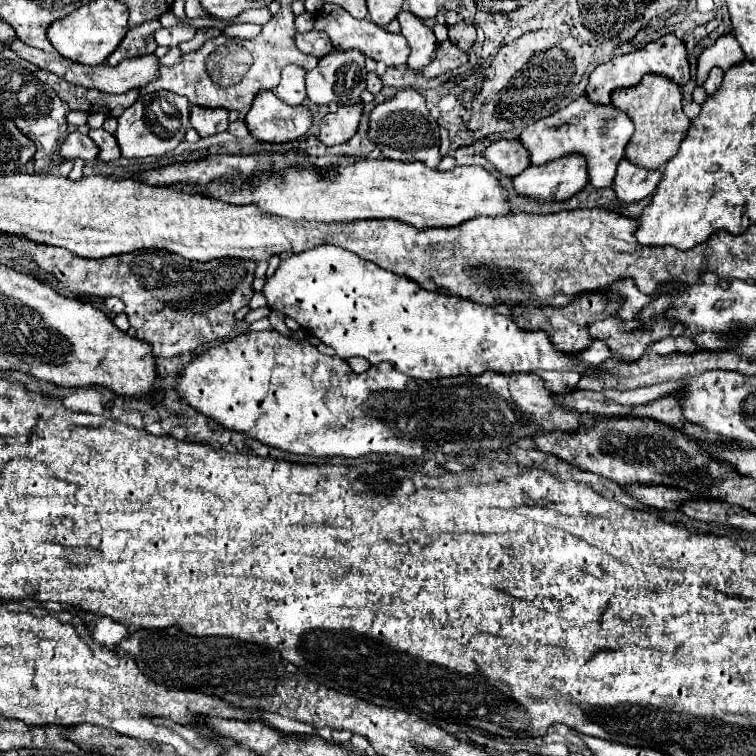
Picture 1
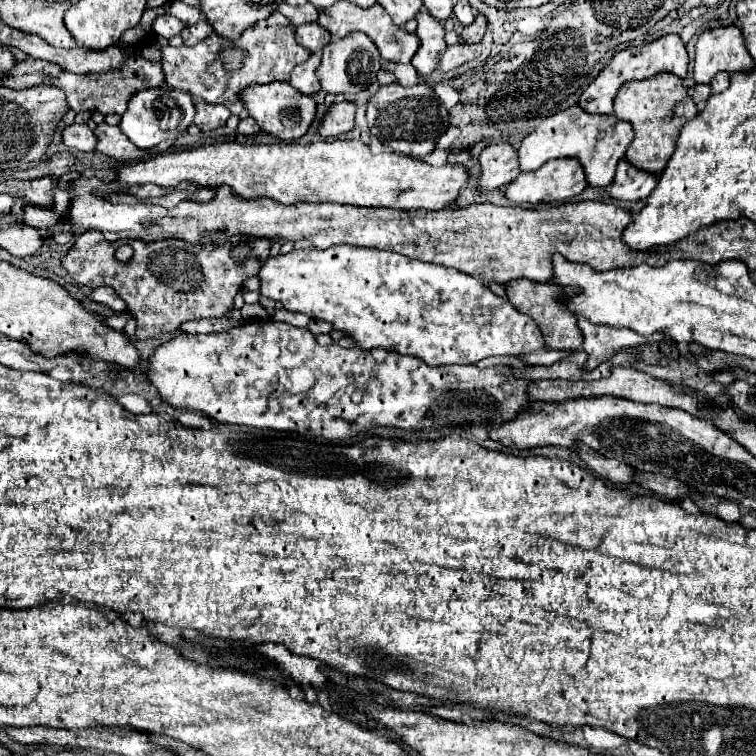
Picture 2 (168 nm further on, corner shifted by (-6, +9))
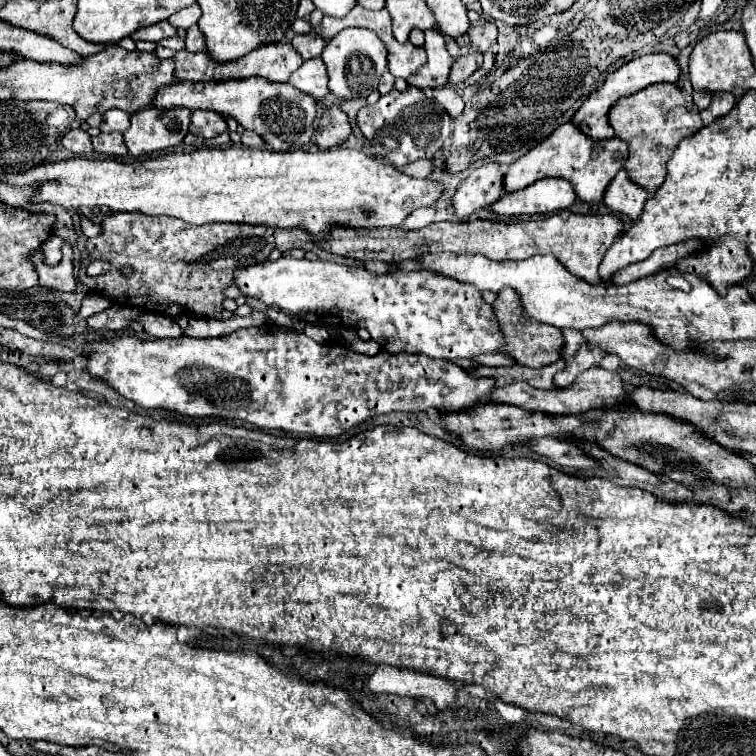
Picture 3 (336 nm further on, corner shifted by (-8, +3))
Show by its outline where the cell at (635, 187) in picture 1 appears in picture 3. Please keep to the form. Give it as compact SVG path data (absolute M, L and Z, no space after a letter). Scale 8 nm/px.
M619 170L603 194L603 202L609 210L621 212L633 220L639 218L643 204L647 200L647 190L629 180L625 170Z

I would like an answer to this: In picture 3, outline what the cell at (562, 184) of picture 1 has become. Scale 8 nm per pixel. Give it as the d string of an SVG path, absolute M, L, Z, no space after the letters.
M539 180L521 192L503 194L491 210L499 216L521 214L551 214L569 208L575 202L575 192L567 180Z

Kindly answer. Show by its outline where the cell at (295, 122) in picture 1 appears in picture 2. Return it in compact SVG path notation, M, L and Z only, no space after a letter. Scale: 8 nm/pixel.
M271 82L265 86L249 86L241 92L241 100L245 102L249 116L253 116L255 122L259 124L261 132L271 134L283 142L297 140L299 136L303 136L315 118L315 100L311 96L303 96L289 82Z

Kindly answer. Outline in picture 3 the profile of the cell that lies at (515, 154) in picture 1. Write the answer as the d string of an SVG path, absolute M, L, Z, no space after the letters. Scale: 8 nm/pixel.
M483 164L473 170L457 188L453 196L455 216L467 218L479 208L489 208L505 194L503 172L497 164Z

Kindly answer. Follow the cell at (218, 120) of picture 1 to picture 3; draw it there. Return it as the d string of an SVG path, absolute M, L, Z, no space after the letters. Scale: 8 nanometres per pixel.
M195 110L191 112L191 124L189 124L189 132L203 136L203 138L213 138L219 136L227 130L227 122L221 114L217 112L209 112L209 110Z

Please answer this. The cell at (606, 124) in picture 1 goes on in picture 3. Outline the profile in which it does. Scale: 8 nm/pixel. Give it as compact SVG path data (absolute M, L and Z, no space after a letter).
M567 122L509 166L503 178L503 188L505 192L517 192L543 178L563 178L573 184L577 200L593 204L603 198L607 184L623 168L627 156L629 156L629 150L623 140L619 138L591 140L589 136L579 132L579 128L575 128L571 122Z

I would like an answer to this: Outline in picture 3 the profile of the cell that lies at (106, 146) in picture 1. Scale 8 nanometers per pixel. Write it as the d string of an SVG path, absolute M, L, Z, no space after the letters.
M101 132L99 136L93 138L93 148L95 148L95 152L99 152L99 154L117 156L117 158L129 154L127 148L125 148L125 144L123 144L121 132L111 132L111 134L103 134L103 132Z

